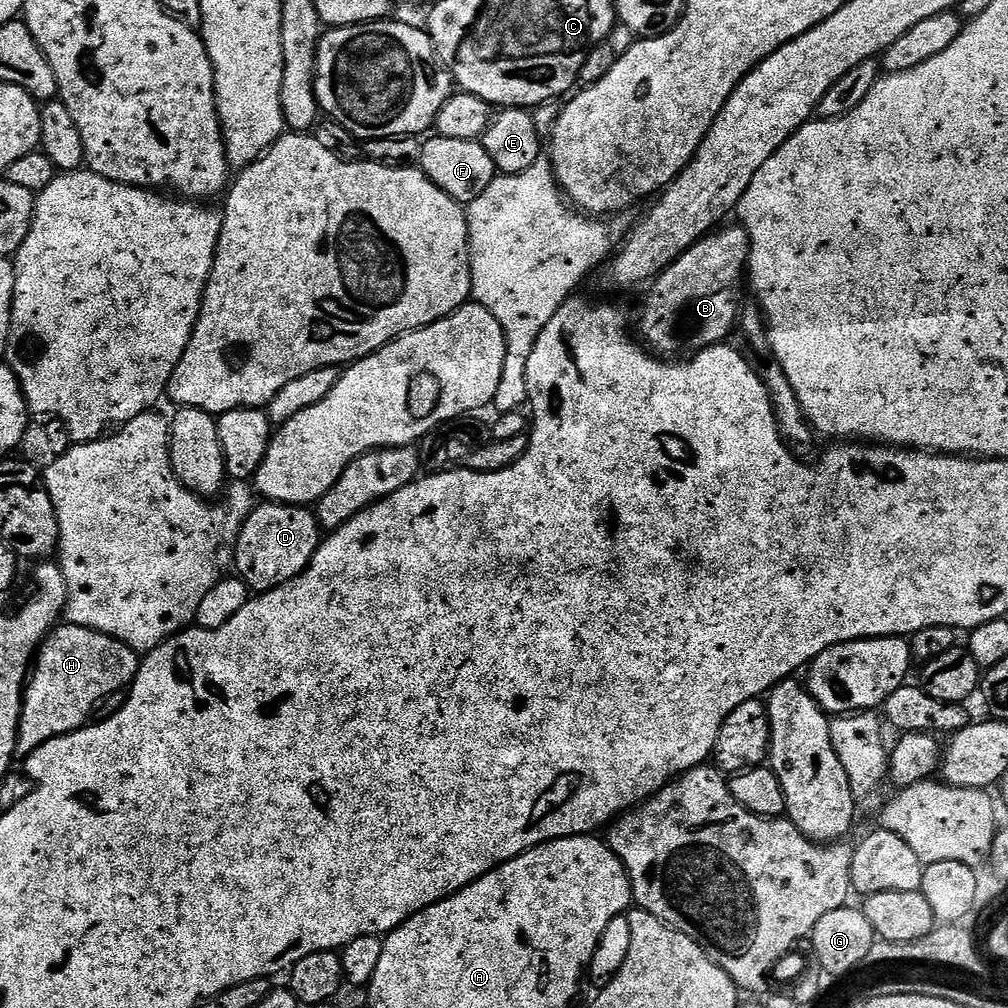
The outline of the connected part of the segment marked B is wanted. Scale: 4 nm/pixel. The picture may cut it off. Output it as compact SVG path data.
M742 226L735 227L736 228L721 227L719 230L713 231L711 234L705 236L703 240L699 240L690 250L683 252L673 264L669 264L659 276L651 281L650 287L652 287L652 289L649 290L648 297L644 300L644 309L640 312L640 332L644 335L644 337L642 337L643 343L647 345L653 353L659 354L664 358L676 358L681 354L695 354L701 352L704 348L725 343L725 341L729 339L728 335L731 334L732 327L734 327L735 324L737 327L738 308L736 312L736 303L740 300L740 292L736 289L736 283L739 282L740 276L742 280L746 272L746 265L748 263L748 232Z

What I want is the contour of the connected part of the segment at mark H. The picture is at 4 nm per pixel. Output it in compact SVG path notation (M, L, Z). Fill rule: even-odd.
M67 622L53 628L44 637L44 642L34 657L34 667L31 669L24 690L24 709L20 715L20 737L16 743L17 757L26 758L38 746L85 727L108 695L116 691L125 691L131 685L136 679L136 673L140 670L140 662L141 657L134 649L123 644L121 640L114 639L113 636Z

